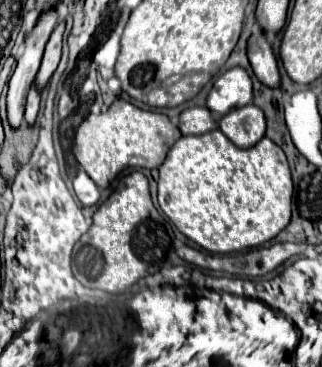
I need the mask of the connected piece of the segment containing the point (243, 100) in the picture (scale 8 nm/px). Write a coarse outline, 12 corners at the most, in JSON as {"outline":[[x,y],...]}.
{"outline":[[246,70],[224,72],[208,94],[208,108],[228,114],[252,102]]}

